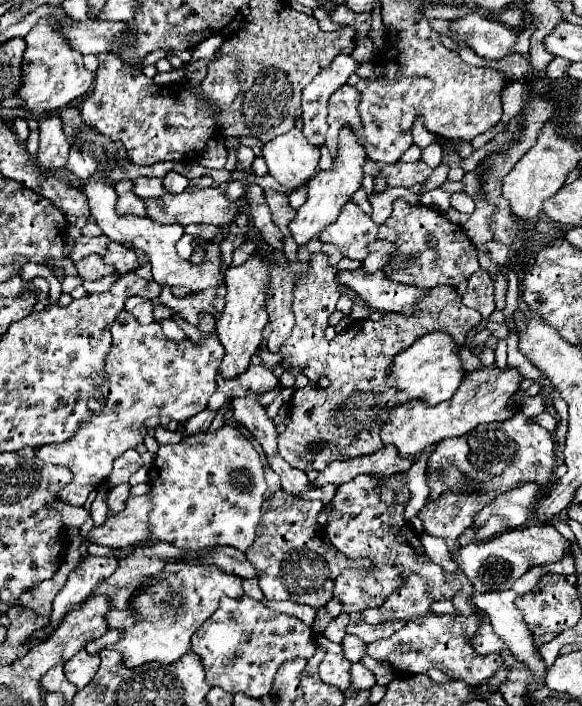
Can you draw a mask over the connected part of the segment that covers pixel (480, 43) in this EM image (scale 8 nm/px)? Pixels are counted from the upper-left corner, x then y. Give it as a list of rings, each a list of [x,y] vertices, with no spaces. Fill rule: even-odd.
[[[473,12],[457,18],[451,28],[457,32],[459,38],[467,38],[473,52],[481,58],[503,60],[517,54],[511,46],[515,46],[519,30],[507,28],[499,20],[489,20]]]

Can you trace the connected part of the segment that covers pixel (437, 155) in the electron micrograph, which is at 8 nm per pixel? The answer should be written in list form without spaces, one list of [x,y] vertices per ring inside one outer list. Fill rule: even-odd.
[[[429,144],[427,148],[421,150],[421,160],[425,160],[431,168],[435,168],[437,164],[441,164],[441,158],[443,158],[443,152],[441,152],[441,146],[439,144]]]

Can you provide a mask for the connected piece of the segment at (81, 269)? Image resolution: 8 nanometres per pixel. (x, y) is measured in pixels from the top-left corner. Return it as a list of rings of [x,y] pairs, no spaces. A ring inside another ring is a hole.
[[[91,254],[91,256],[83,258],[83,260],[79,260],[75,266],[77,266],[77,272],[79,272],[79,276],[83,280],[99,280],[99,278],[109,276],[109,274],[115,272],[115,268],[105,264],[103,258],[97,256],[97,254]]]

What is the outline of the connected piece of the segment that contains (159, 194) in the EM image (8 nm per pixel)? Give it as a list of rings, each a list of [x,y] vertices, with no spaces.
[[[141,176],[137,180],[133,180],[133,192],[137,192],[137,196],[141,200],[159,200],[165,196],[165,186],[161,182],[161,178],[147,178]]]

